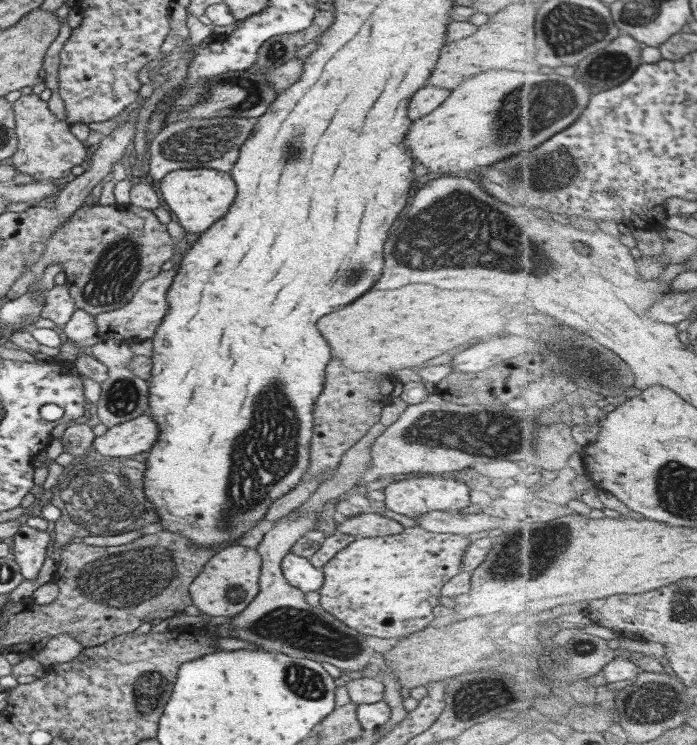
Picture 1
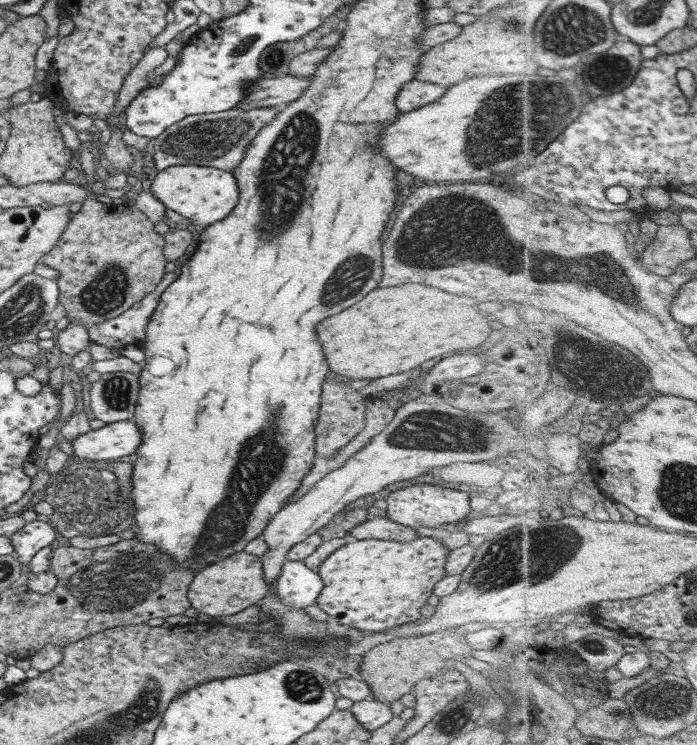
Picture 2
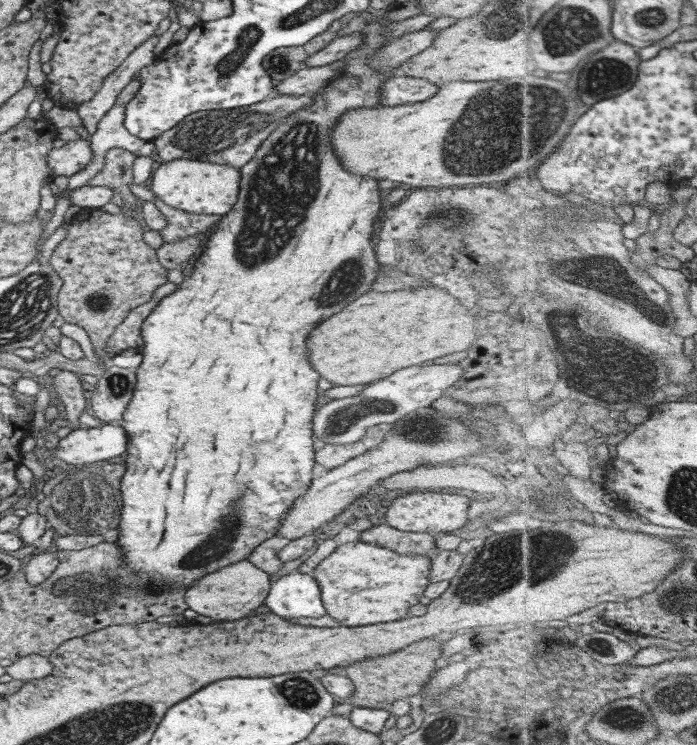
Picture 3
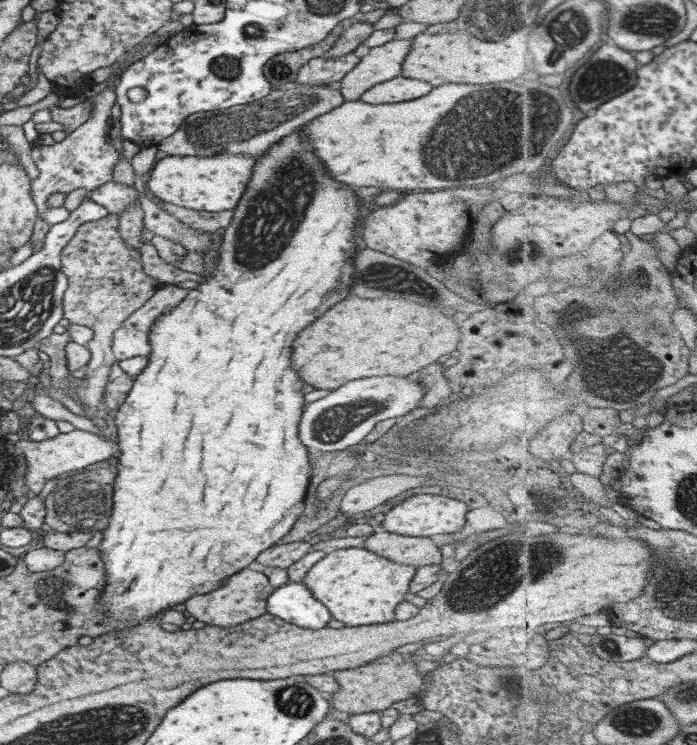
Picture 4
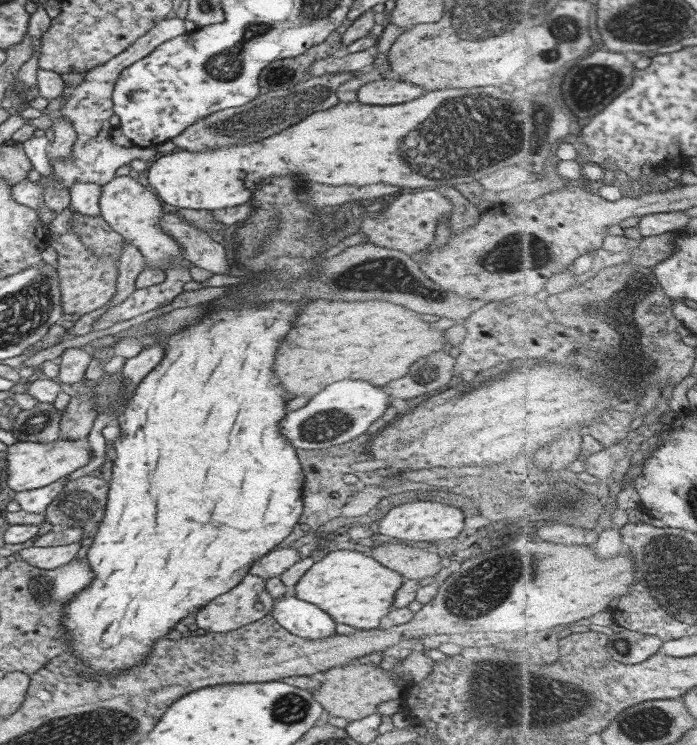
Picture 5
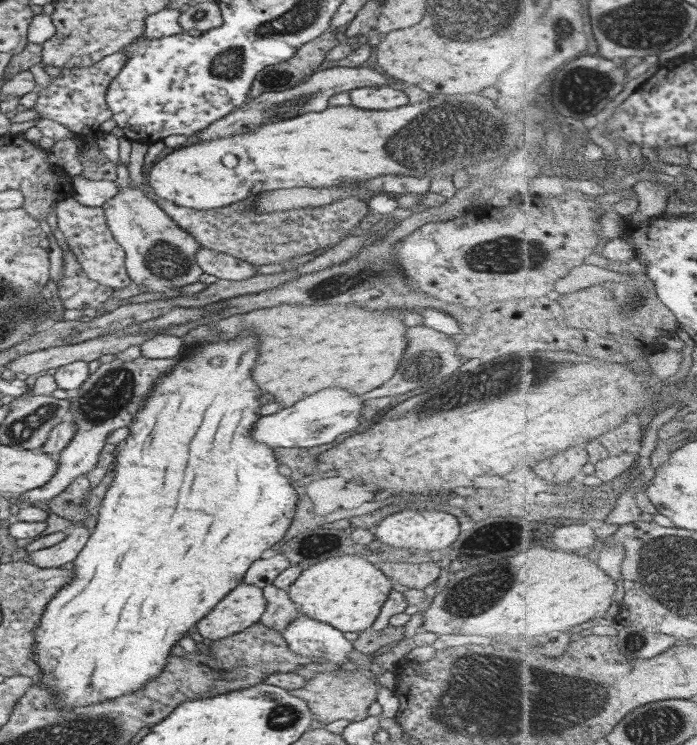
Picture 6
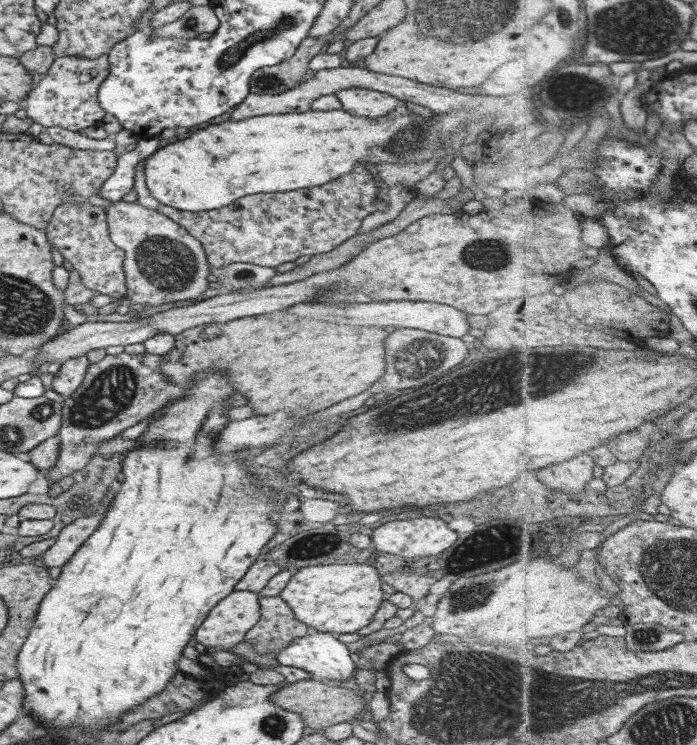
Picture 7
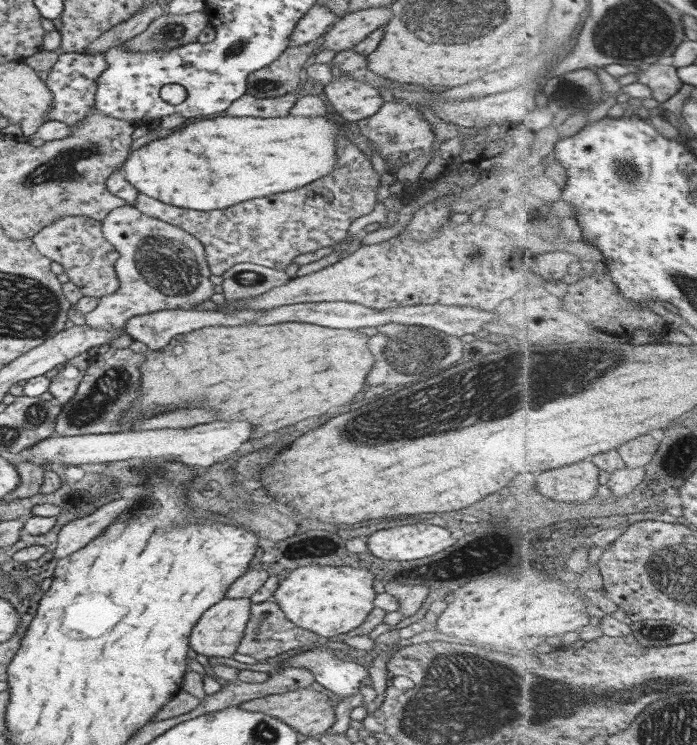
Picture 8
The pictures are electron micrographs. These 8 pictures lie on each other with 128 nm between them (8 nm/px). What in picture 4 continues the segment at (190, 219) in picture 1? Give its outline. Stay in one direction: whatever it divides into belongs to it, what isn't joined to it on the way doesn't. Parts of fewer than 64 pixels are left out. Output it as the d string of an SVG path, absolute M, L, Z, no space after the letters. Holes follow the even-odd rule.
M226 154L212 157L167 156L154 166L148 188L153 198L176 206L206 212L233 210L250 180L256 158Z

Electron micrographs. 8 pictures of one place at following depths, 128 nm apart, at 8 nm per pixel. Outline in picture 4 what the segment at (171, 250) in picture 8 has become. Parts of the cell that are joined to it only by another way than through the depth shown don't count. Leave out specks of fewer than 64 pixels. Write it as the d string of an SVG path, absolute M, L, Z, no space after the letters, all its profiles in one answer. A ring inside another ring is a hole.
M110 181L91 190L88 198L107 208L110 215L118 215L119 218L120 214L130 207L130 204L133 204L136 199L139 200L140 193L134 186Z

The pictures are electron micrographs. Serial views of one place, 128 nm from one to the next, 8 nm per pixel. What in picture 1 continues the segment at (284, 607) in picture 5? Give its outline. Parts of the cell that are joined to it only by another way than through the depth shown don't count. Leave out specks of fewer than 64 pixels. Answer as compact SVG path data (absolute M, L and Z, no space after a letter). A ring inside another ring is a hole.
M288 551L282 559L281 570L286 581L305 594L310 591L319 591L325 577L323 570L315 568L309 559Z

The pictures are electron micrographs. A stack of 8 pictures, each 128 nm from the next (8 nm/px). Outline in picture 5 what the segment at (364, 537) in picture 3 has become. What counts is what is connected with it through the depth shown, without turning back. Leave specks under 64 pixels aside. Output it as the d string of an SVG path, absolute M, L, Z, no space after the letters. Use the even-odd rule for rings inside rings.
M384 541L372 547L371 557L384 567L401 574L404 580L421 580L441 570L440 556L406 541Z

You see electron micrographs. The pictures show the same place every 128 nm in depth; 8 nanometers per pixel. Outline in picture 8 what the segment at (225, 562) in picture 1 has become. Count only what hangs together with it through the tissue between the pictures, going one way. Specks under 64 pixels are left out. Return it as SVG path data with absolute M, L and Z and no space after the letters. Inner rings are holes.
M225 597L220 603L214 604L214 607L211 607L192 628L189 637L190 647L197 654L207 657L233 657L243 640L246 624L248 624L250 616L252 616L252 606L251 598L234 598L232 600Z

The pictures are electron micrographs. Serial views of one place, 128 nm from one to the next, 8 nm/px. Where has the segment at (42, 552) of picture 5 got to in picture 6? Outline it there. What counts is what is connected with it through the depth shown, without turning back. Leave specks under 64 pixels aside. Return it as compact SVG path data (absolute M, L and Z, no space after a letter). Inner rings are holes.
M76 523L73 531L62 542L47 549L30 551L27 557L30 558L32 564L39 568L63 567L64 564L75 560L90 535L88 528L81 523Z

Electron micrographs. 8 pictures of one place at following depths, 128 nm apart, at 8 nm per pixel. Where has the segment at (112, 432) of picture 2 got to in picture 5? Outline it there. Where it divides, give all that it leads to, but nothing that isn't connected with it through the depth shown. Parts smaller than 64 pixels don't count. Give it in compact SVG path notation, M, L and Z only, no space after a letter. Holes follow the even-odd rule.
M56 439L51 443L16 442L7 448L6 484L16 493L45 487L72 474L92 460L92 449L87 439Z

